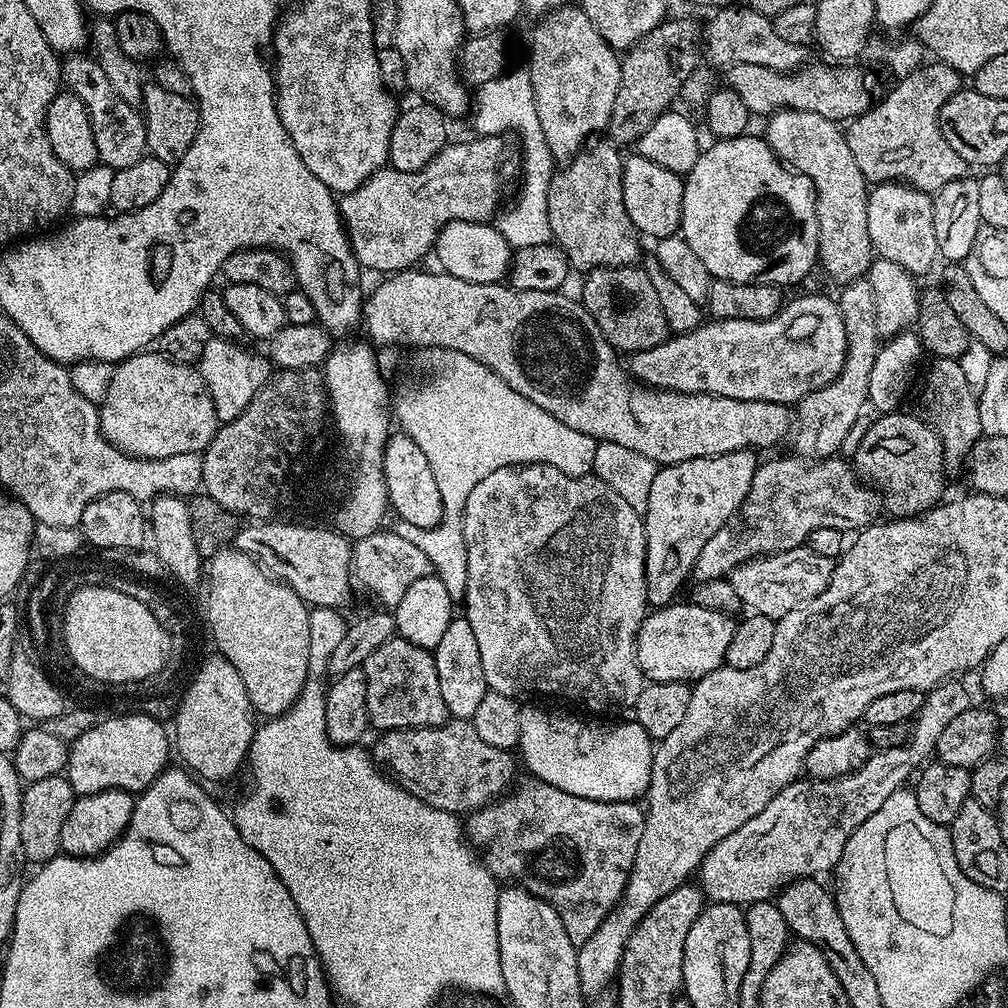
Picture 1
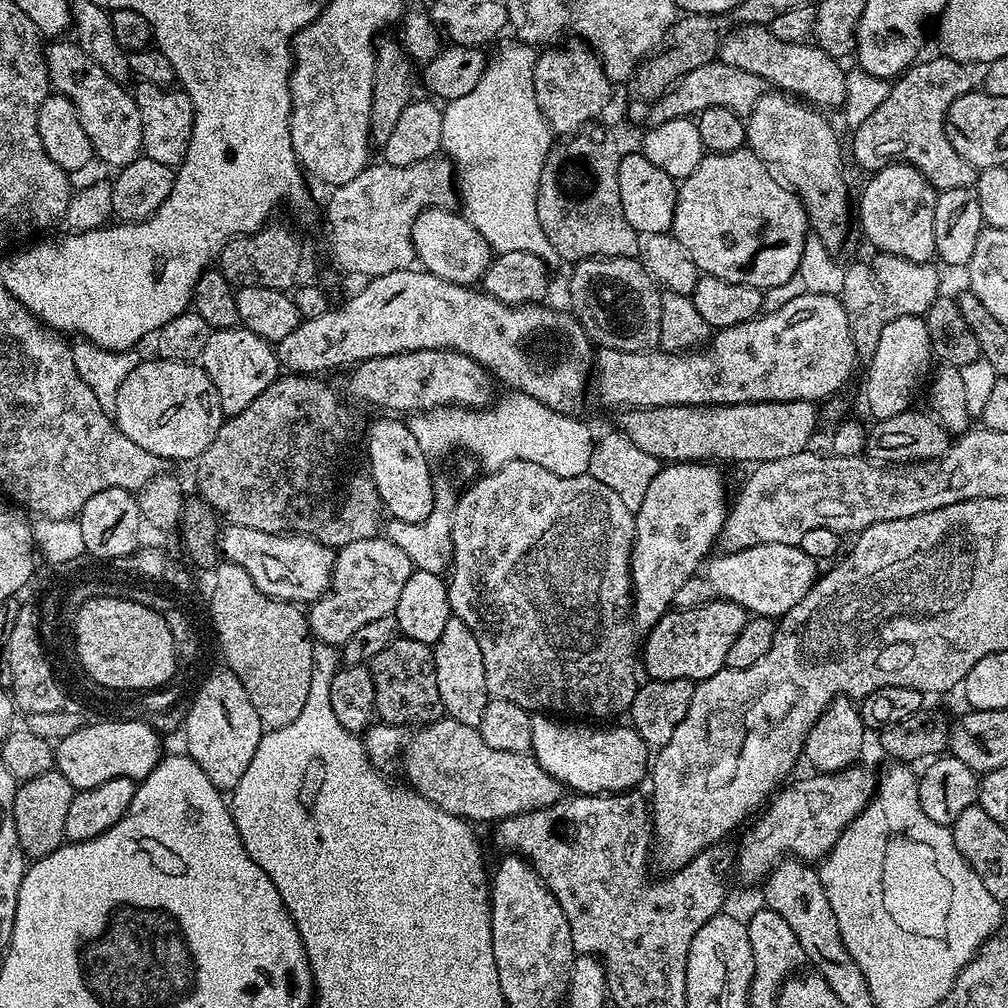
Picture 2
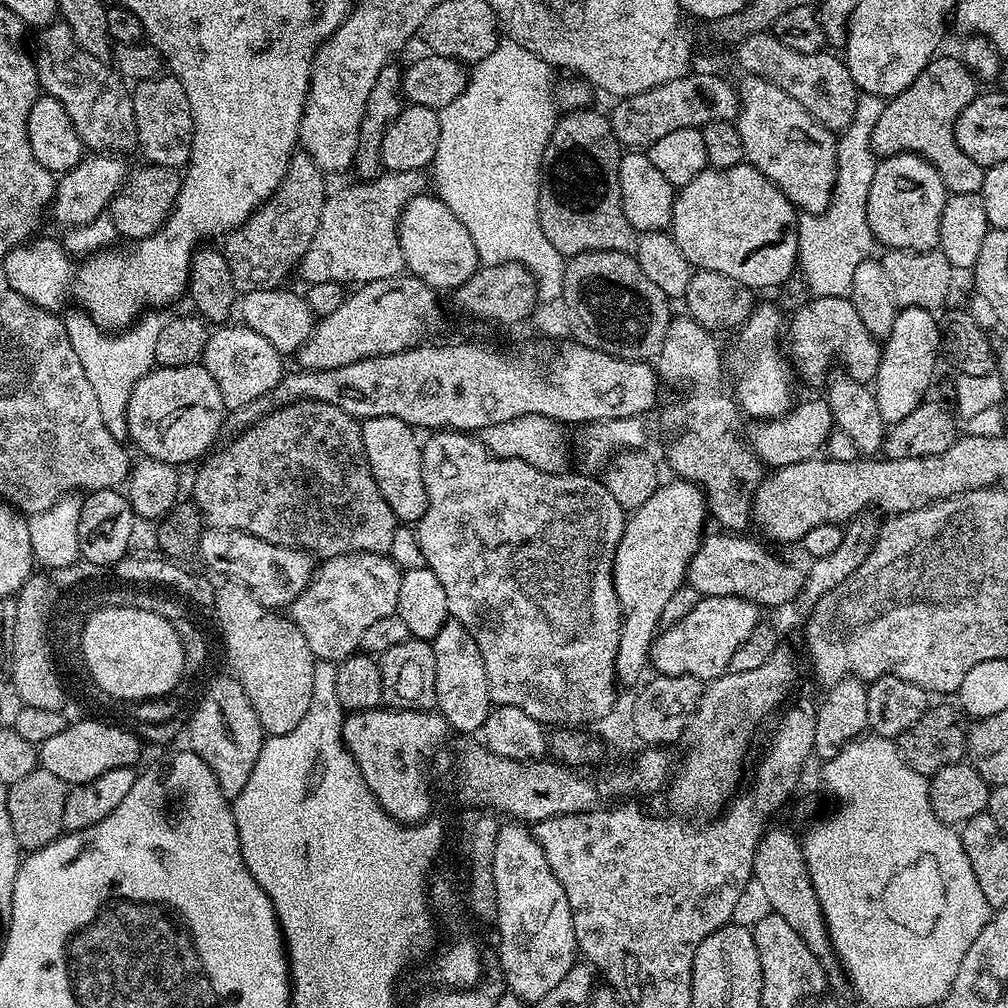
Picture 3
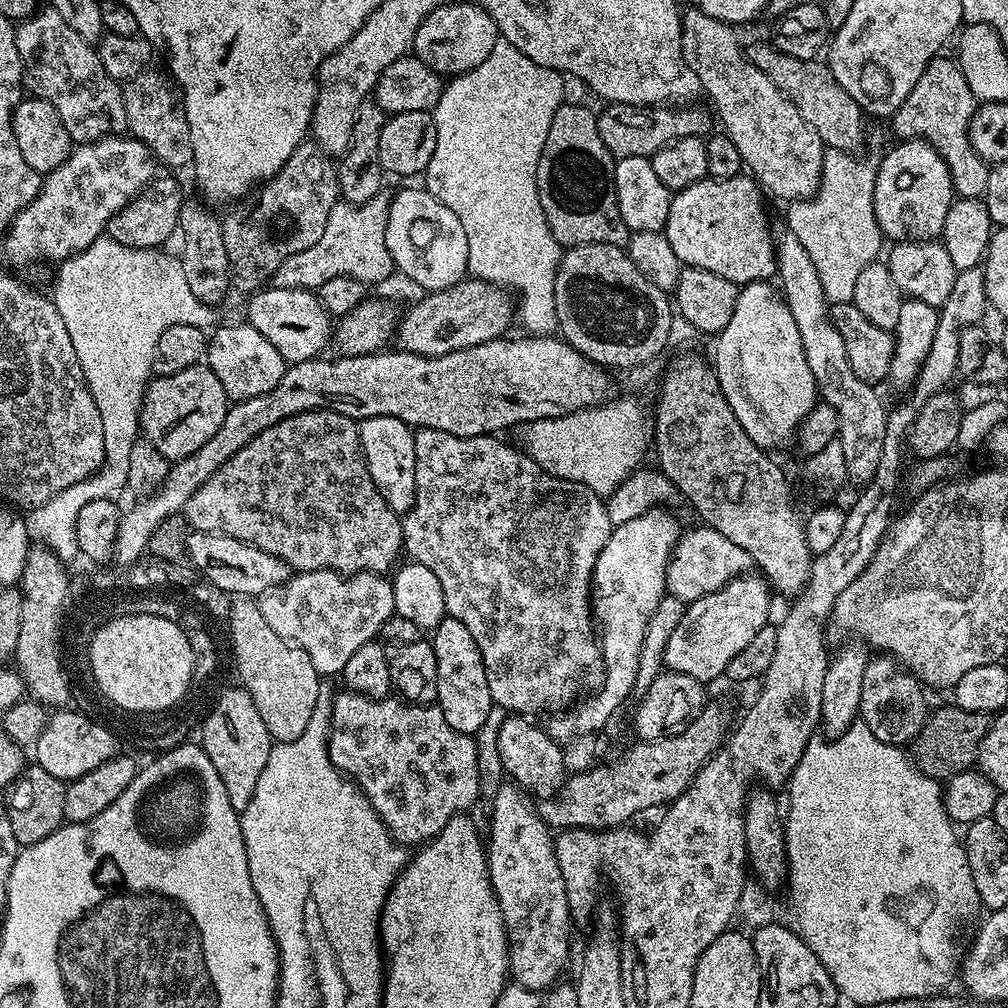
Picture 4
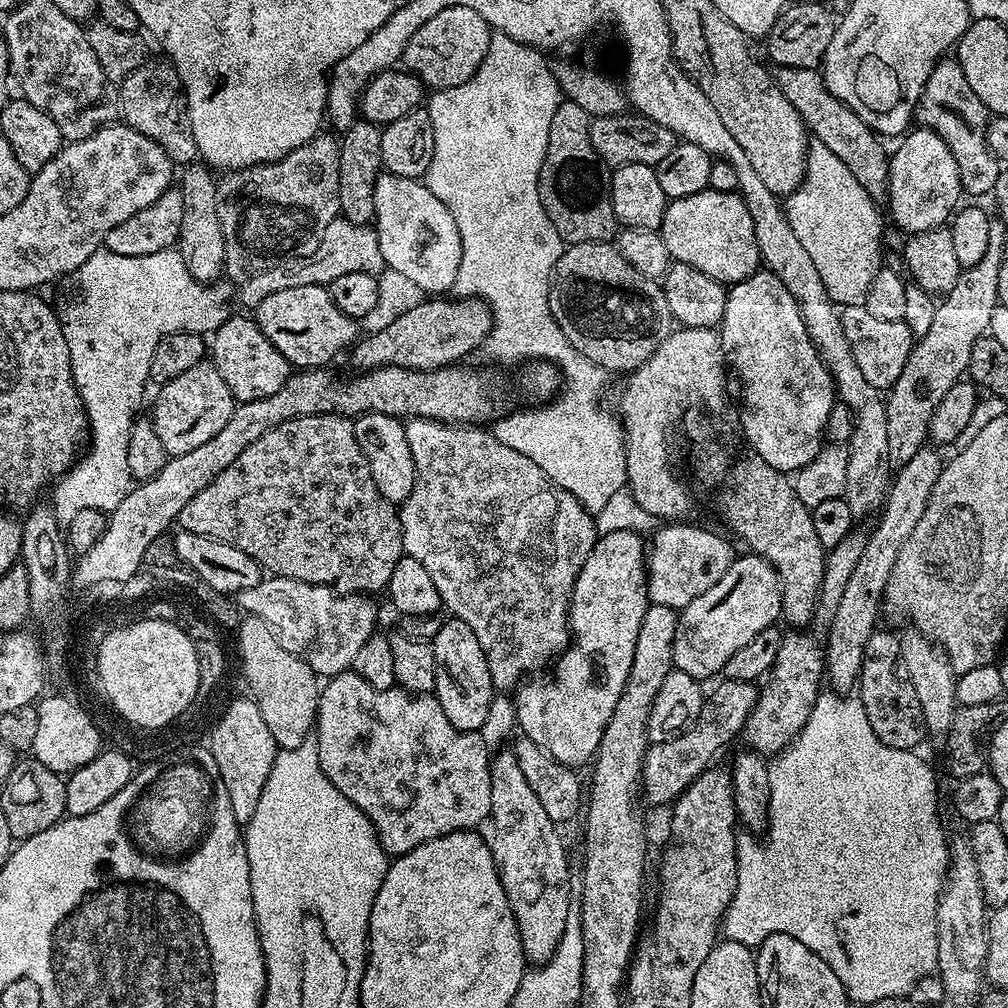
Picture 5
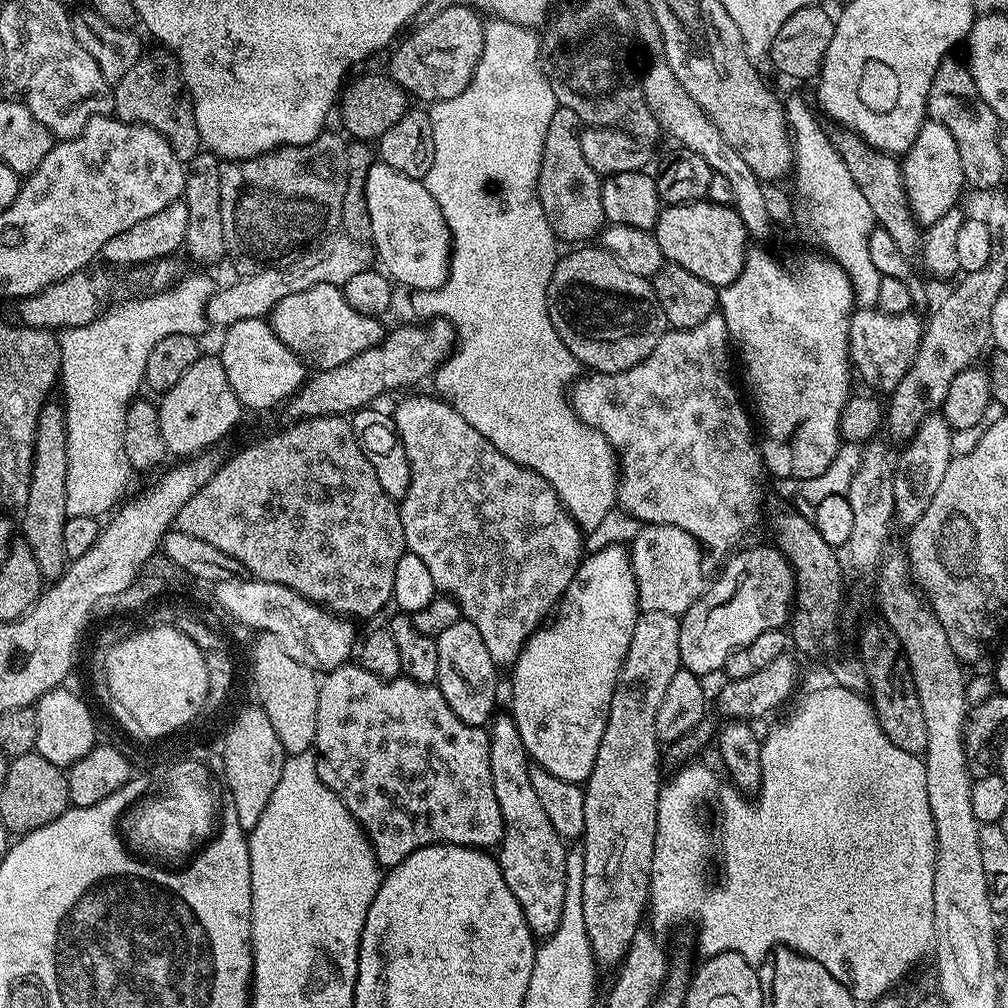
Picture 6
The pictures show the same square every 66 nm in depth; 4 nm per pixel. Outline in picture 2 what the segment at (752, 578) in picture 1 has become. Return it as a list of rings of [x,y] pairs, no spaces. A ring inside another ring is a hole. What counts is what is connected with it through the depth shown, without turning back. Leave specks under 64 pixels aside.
[[[755,544],[737,552],[721,551],[719,555],[713,555],[706,564],[706,575],[710,586],[714,586],[719,599],[734,601],[752,616],[773,618],[784,616],[790,610],[794,610],[794,606],[802,602],[802,598],[806,598],[806,594],[814,587],[818,579],[818,571],[816,572],[818,561],[810,558],[810,554],[800,549],[799,544]]]

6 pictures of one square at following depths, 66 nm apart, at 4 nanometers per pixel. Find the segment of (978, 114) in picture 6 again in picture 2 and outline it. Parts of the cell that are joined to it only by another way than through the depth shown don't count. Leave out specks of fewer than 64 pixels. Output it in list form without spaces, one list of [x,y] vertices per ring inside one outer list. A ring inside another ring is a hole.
[[[936,54],[933,60],[923,60],[913,64],[889,87],[886,102],[882,102],[882,106],[878,106],[878,110],[874,110],[874,114],[870,114],[870,118],[866,118],[862,126],[854,130],[852,152],[850,148],[851,157],[853,154],[868,174],[880,172],[891,164],[909,164],[922,173],[931,182],[933,188],[940,192],[973,187],[978,169],[970,162],[966,162],[966,158],[962,158],[962,154],[958,154],[954,146],[950,146],[950,138],[946,138],[944,125],[950,106],[958,98],[962,98],[962,94],[973,91],[972,76],[968,73],[971,71],[965,65],[943,54]]]

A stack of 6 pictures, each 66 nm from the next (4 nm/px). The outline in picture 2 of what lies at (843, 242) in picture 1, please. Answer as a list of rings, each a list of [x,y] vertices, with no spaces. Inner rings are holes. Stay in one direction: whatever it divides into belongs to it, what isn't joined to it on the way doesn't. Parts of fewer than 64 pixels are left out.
[[[769,91],[761,96],[756,109],[746,118],[746,144],[800,197],[815,236],[836,250],[848,236],[848,180],[844,177],[846,152],[840,149],[840,140],[824,116],[827,115],[821,114],[815,107],[805,106],[791,95]]]

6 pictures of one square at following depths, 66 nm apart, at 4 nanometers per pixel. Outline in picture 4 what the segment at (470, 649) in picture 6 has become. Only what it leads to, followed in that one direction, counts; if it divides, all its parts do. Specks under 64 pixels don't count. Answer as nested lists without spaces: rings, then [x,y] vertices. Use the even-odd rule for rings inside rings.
[[[445,615],[444,621],[431,633],[430,643],[438,662],[435,703],[454,730],[475,734],[493,706],[478,642],[474,642],[470,630],[466,630],[458,618]]]

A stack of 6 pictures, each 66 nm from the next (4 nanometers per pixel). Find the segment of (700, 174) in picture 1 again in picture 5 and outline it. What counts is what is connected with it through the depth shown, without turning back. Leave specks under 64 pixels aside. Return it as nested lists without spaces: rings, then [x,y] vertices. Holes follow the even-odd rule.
[[[707,187],[690,198],[669,203],[659,231],[666,250],[677,264],[694,266],[725,286],[750,278],[761,267],[758,238],[754,238],[754,218],[746,210],[739,191],[719,192]]]

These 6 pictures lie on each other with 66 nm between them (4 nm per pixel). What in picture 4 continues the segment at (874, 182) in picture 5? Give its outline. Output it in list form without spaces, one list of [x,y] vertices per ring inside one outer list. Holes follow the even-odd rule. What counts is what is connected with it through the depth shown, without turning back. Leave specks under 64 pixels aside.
[[[768,42],[747,49],[746,55],[749,62],[758,66],[758,70],[762,70],[762,74],[766,74],[766,78],[770,78],[774,86],[778,86],[778,90],[795,106],[798,114],[802,114],[802,118],[806,118],[806,122],[814,126],[824,145],[838,152],[856,154],[861,151],[859,148],[864,144],[866,113],[858,106],[858,102],[854,102],[854,98],[850,98],[850,94],[846,94],[846,90],[842,90],[842,86],[838,86],[827,63],[819,59],[790,58]]]

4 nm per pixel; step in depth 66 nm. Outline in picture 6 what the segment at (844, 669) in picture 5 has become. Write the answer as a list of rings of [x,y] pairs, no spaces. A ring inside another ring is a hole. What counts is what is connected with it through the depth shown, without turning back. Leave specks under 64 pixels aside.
[[[942,414],[927,416],[918,426],[914,438],[903,445],[904,453],[898,456],[894,464],[894,502],[896,503],[896,524],[911,526],[926,514],[926,509],[934,499],[942,478],[946,478],[946,469],[950,467],[953,452],[951,450],[952,427]]]

